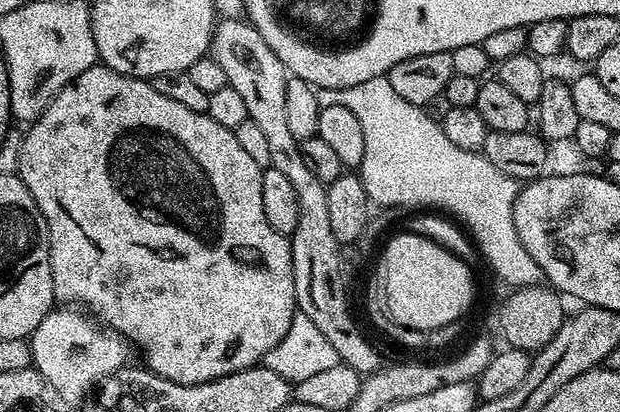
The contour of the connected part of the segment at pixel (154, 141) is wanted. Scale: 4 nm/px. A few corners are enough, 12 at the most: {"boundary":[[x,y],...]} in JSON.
{"boundary":[[91,65],[20,143],[54,298],[263,362],[292,242],[233,130]]}

